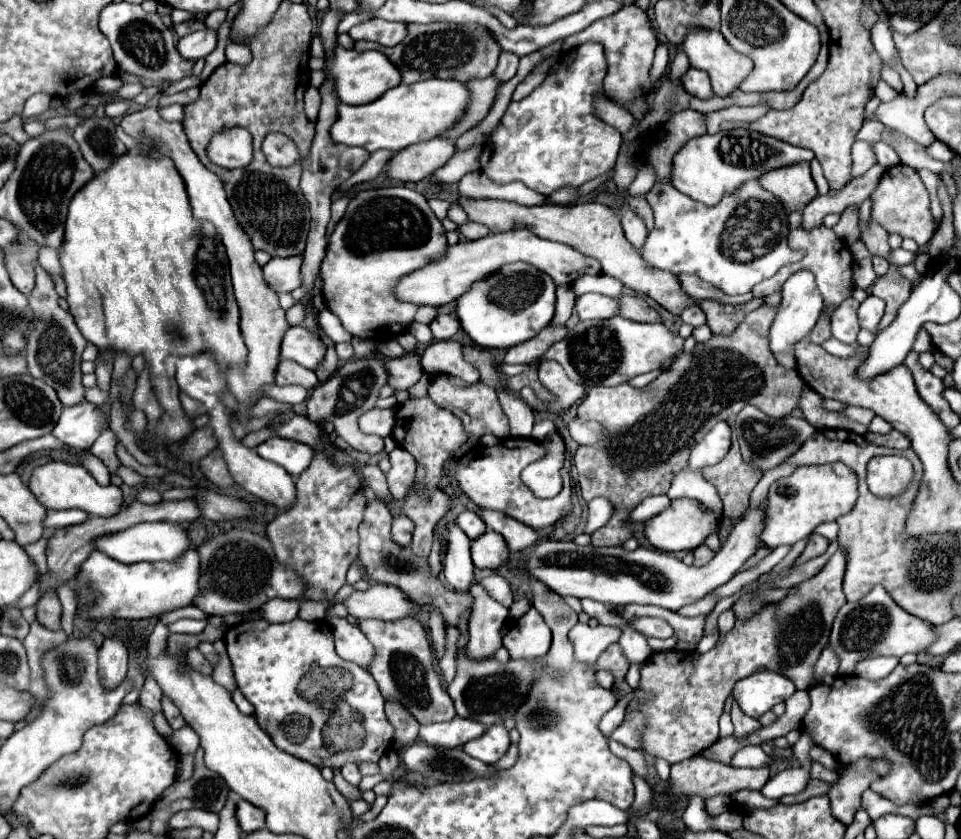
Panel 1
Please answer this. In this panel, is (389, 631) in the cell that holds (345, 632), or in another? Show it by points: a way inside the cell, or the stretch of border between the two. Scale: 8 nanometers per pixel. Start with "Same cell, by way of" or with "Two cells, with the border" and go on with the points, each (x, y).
Two cells, with the border (355, 621), (374, 648), (374, 659), (371, 660), (368, 670)

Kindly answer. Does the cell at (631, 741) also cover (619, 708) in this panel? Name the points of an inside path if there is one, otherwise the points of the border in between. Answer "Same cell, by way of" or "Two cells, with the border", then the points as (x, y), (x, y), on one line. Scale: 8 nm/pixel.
Two cells, with the border (607, 737), (609, 734), (611, 734), (611, 732), (613, 732), (613, 730), (616, 730), (623, 723), (623, 720), (626, 718), (628, 712)

